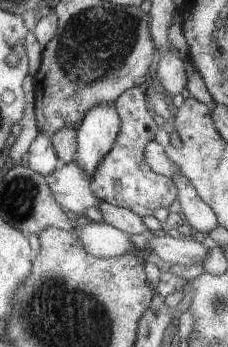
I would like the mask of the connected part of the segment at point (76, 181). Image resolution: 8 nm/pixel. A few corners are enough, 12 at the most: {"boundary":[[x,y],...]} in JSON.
{"boundary":[[75,160],[46,179],[60,207],[78,216],[100,200]]}

